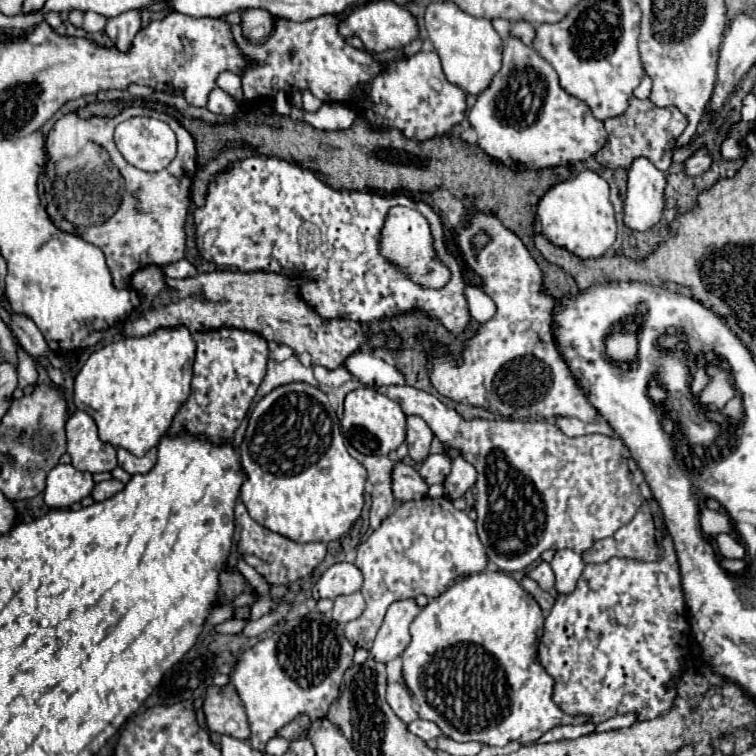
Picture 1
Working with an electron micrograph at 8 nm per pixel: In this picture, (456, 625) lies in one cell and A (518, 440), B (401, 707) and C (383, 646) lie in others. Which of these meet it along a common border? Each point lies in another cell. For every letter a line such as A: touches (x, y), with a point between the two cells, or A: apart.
A: touches (503, 571)
B: touches (413, 698)
C: touches (410, 632)

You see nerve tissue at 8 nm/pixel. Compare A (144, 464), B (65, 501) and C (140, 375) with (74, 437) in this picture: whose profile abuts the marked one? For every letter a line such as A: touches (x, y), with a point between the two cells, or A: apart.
A: touches (115, 457)
B: touches (81, 470)
C: touches (97, 428)

